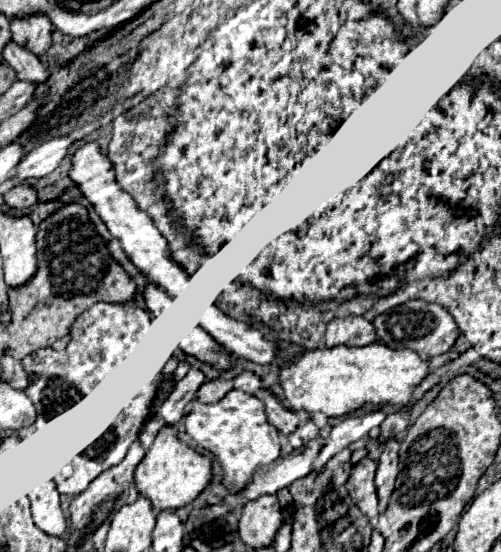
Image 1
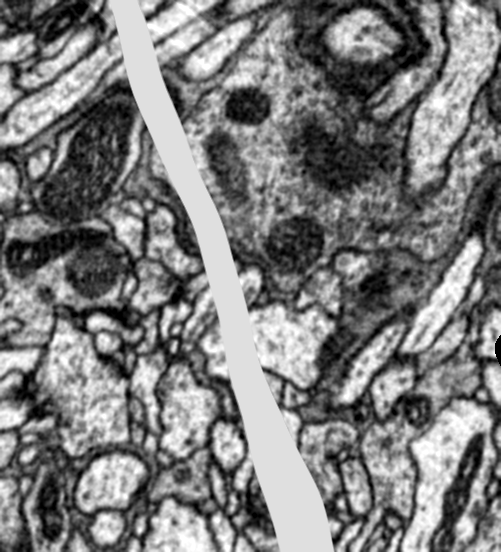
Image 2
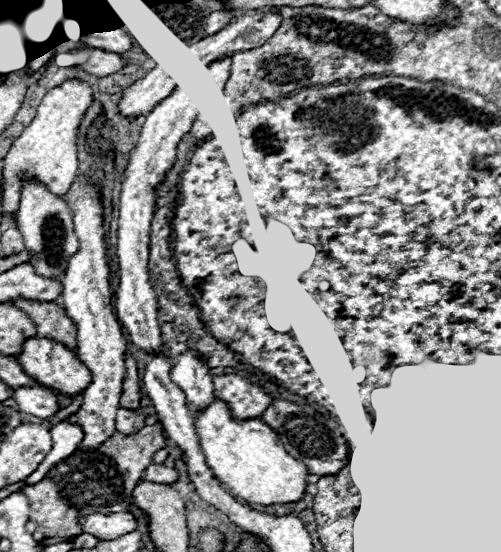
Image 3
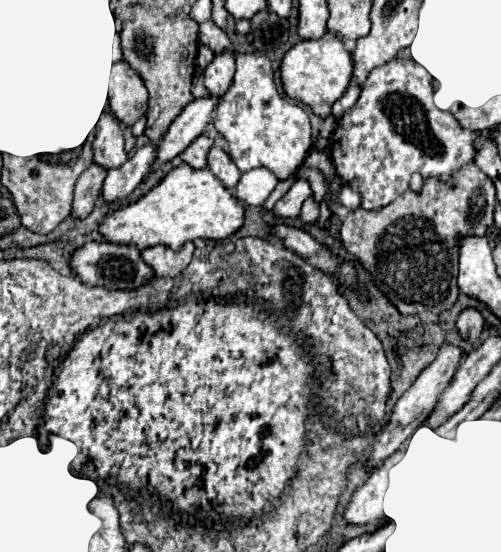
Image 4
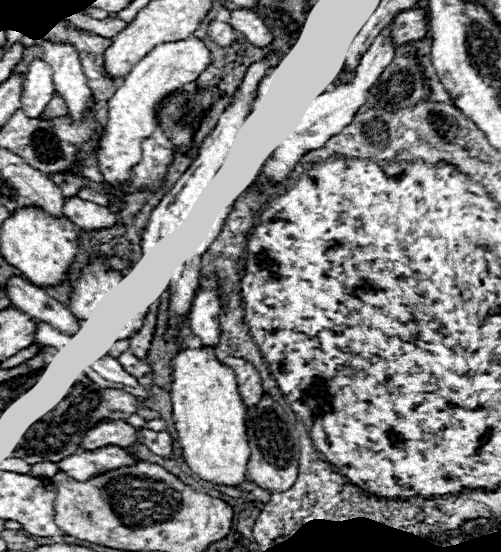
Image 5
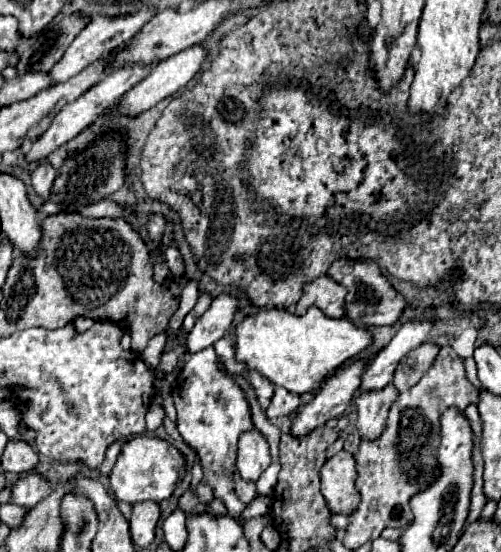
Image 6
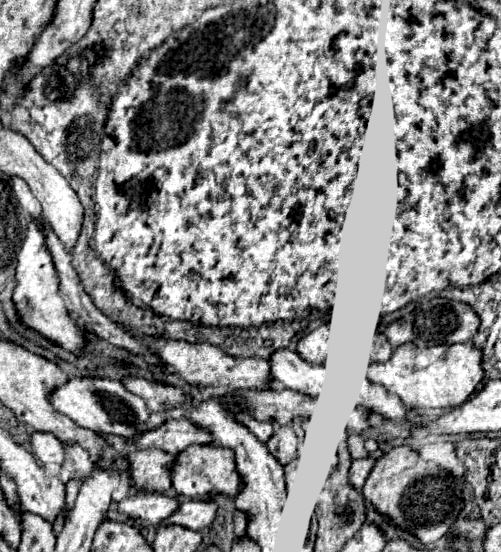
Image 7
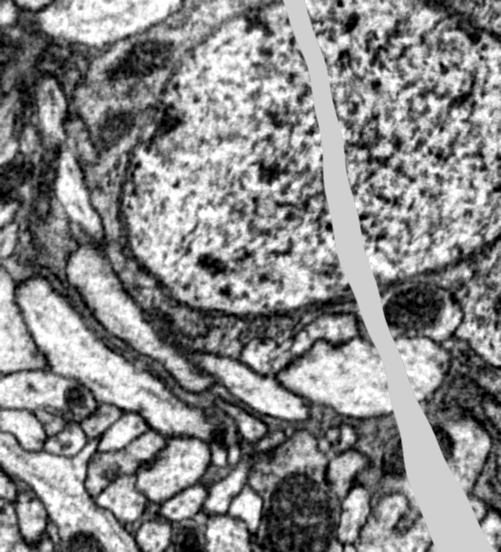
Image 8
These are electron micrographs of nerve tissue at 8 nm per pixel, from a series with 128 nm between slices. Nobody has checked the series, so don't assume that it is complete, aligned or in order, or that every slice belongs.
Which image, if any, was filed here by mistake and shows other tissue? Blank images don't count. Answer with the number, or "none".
none

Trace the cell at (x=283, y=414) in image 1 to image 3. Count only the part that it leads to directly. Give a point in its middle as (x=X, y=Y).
(x=131, y=390)

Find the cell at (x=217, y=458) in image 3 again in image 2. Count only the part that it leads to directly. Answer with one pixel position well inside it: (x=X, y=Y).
(x=273, y=338)

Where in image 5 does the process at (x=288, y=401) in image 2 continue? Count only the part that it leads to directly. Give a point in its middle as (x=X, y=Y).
(x=137, y=368)

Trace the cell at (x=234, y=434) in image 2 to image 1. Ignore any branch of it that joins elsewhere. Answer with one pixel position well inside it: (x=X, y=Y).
(x=261, y=521)

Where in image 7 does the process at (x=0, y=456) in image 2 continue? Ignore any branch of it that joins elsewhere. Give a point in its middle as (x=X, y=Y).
(x=37, y=544)

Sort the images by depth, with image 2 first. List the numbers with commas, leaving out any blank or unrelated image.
2, 6, 4, 1, 5, 8, 3, 7

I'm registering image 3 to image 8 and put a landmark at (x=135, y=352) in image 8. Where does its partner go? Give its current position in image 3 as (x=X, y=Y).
(x=121, y=247)

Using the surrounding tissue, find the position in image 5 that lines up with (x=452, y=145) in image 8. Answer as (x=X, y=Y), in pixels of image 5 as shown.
(x=435, y=432)

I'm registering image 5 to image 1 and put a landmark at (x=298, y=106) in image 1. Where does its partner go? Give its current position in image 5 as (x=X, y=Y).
(x=423, y=304)

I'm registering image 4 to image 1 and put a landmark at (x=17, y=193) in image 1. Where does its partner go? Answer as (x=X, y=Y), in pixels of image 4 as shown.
(x=477, y=310)

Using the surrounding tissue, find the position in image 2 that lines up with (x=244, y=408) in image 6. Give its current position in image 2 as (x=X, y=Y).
(x=223, y=415)

